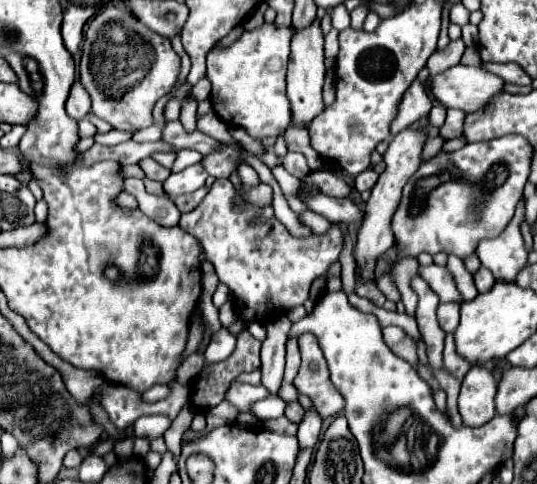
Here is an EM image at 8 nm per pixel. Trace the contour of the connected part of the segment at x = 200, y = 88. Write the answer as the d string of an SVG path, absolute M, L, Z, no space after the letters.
M201 78L201 80L199 80L199 82L192 87L192 94L199 102L210 97L211 88L210 81L207 80L207 78Z

